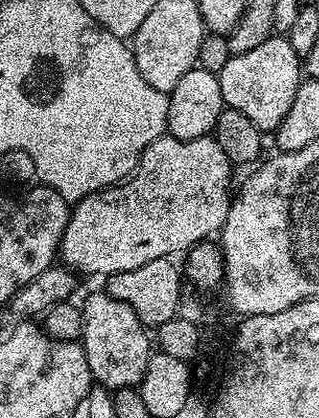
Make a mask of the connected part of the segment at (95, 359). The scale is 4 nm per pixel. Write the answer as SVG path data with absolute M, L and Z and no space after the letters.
M103 289L93 292L87 300L82 301L81 308L81 342L85 349L85 361L89 361L92 380L100 388L110 389L112 392L119 391L122 387L138 388L153 354L153 339L152 336L151 339L147 336L150 334L135 310L125 305L125 301L117 301L117 297L107 294Z

